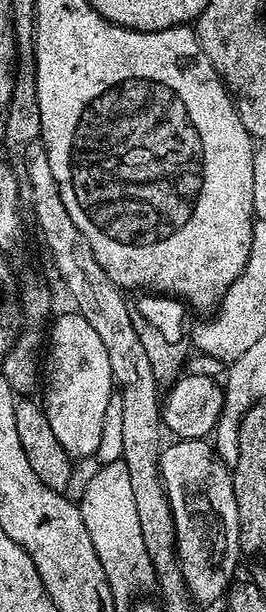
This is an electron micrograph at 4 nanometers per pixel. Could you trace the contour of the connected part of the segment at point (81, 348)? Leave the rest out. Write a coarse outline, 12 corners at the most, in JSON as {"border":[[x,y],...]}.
{"border":[[77,311],[55,319],[42,406],[70,458],[99,449],[108,351]]}

